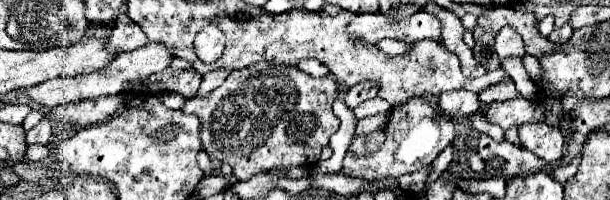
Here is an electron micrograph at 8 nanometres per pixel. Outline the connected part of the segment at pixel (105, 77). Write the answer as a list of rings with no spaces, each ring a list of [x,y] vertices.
[[[145,44],[143,48],[137,48],[133,52],[123,52],[119,54],[109,66],[97,70],[97,72],[91,72],[91,74],[83,74],[83,76],[73,76],[73,78],[53,78],[53,80],[47,80],[39,86],[29,86],[29,88],[23,88],[21,92],[25,96],[29,96],[31,100],[35,100],[37,104],[41,106],[47,106],[47,108],[55,108],[59,104],[65,104],[65,102],[77,102],[77,100],[95,100],[99,96],[107,96],[107,94],[119,94],[127,88],[127,82],[135,82],[137,78],[143,78],[143,76],[151,76],[155,72],[161,72],[165,66],[171,64],[171,60],[175,58],[175,54],[171,54],[169,46],[159,46],[159,44]]]

